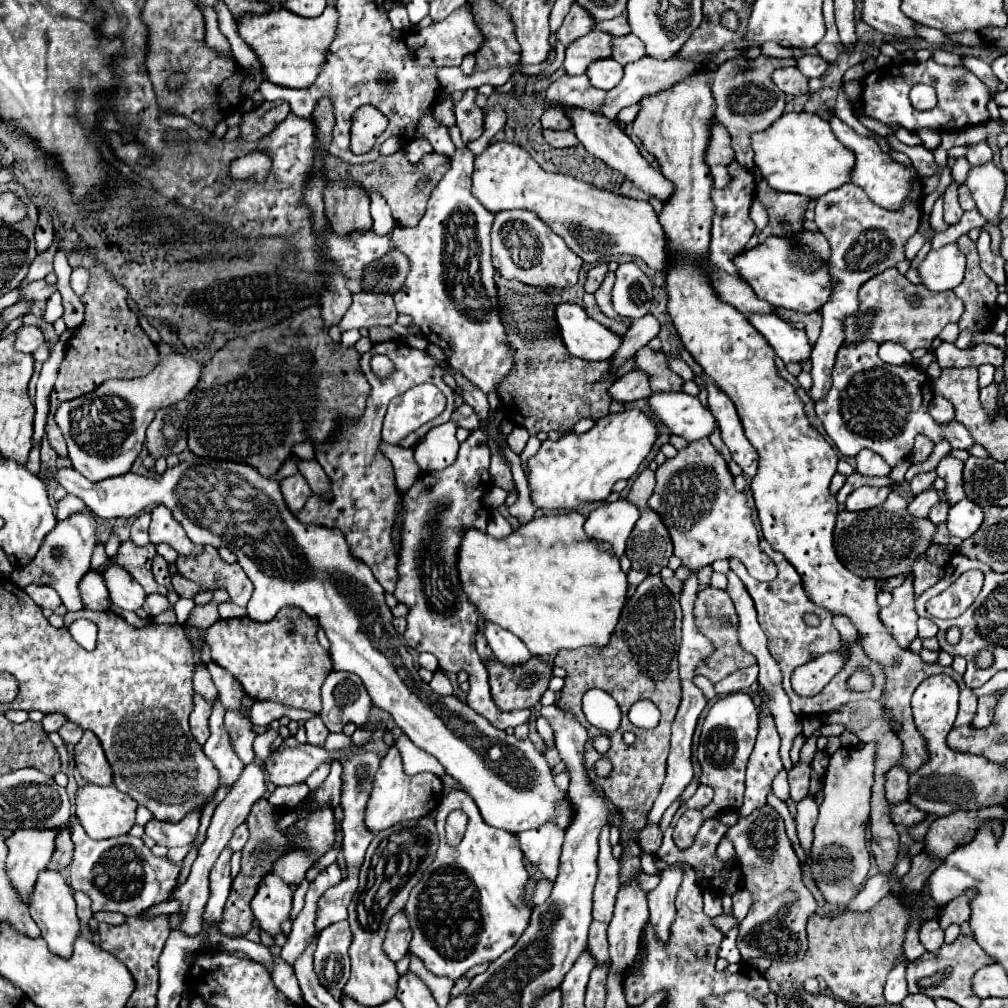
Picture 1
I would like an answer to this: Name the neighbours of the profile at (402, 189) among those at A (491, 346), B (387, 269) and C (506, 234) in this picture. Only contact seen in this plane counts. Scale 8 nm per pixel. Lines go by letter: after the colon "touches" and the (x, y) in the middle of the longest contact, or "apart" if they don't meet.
A: touches (420, 218)
B: apart
C: apart

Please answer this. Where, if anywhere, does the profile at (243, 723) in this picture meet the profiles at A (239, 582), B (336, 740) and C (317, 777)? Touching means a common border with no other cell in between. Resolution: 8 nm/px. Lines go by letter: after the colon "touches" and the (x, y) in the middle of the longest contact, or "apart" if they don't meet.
A: apart
B: apart
C: apart

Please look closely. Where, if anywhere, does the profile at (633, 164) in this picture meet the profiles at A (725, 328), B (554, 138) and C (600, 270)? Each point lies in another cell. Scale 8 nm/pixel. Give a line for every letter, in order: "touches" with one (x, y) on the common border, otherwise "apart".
A: touches (670, 181)
B: touches (575, 135)
C: apart

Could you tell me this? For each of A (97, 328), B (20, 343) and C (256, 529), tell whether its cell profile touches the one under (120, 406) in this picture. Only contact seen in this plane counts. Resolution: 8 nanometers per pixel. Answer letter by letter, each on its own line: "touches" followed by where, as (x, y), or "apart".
A: touches (95, 389)
B: apart
C: touches (100, 480)

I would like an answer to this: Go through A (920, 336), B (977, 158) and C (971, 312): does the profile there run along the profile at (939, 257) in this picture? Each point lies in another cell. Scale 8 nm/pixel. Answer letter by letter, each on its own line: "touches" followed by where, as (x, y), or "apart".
A: touches (935, 291)
B: apart
C: touches (965, 263)

